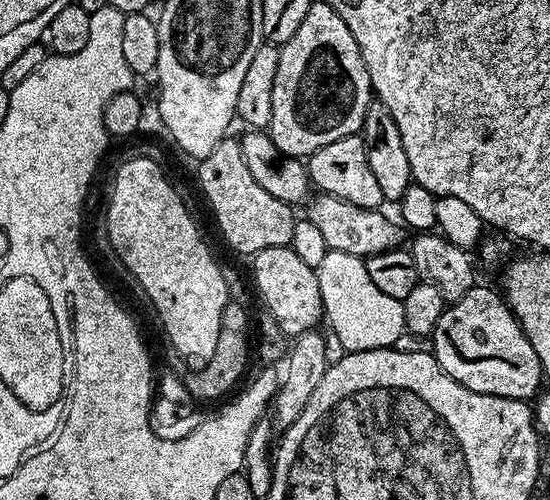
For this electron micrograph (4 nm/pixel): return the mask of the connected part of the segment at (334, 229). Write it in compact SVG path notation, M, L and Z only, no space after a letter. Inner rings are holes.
M318 192L316 196L308 202L310 205L307 220L315 223L315 228L322 233L323 239L327 239L329 250L347 251L347 255L368 259L383 251L402 248L402 226L394 218L393 222L391 218L384 217L381 209L359 207L347 199L339 199L330 193Z

